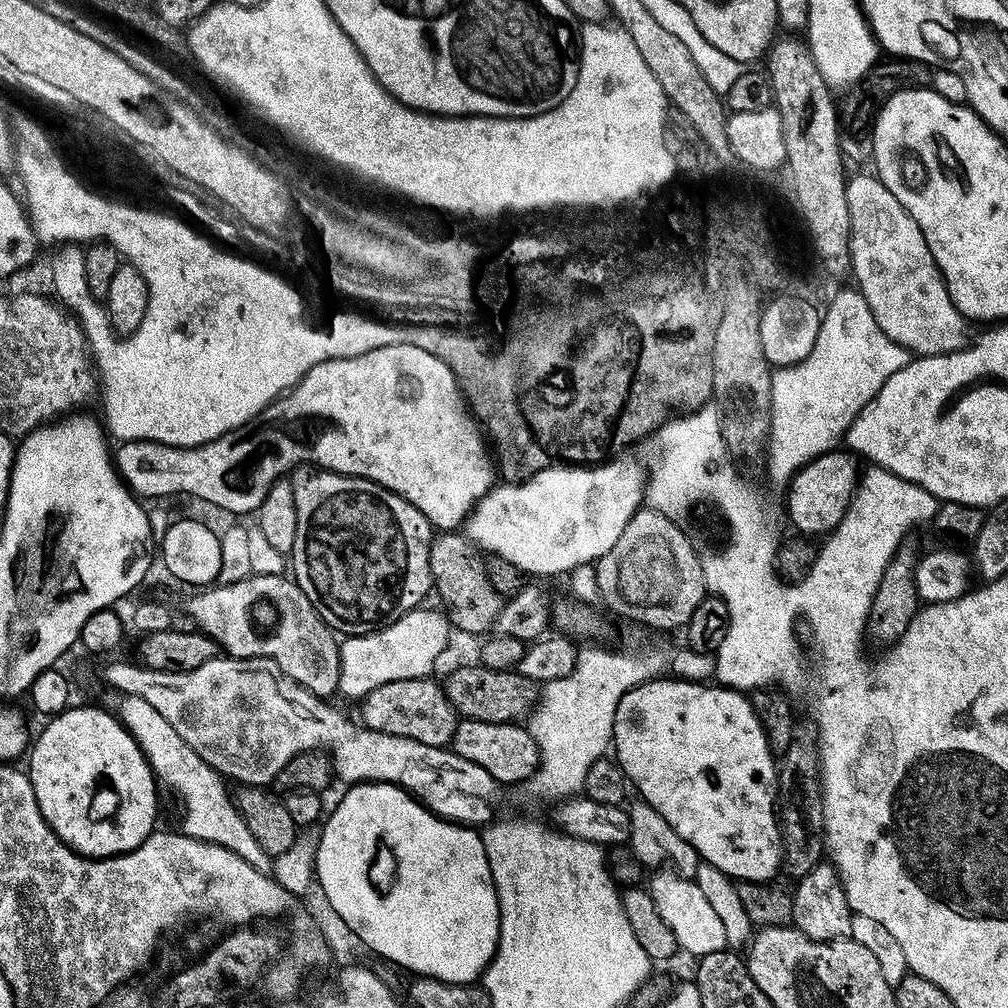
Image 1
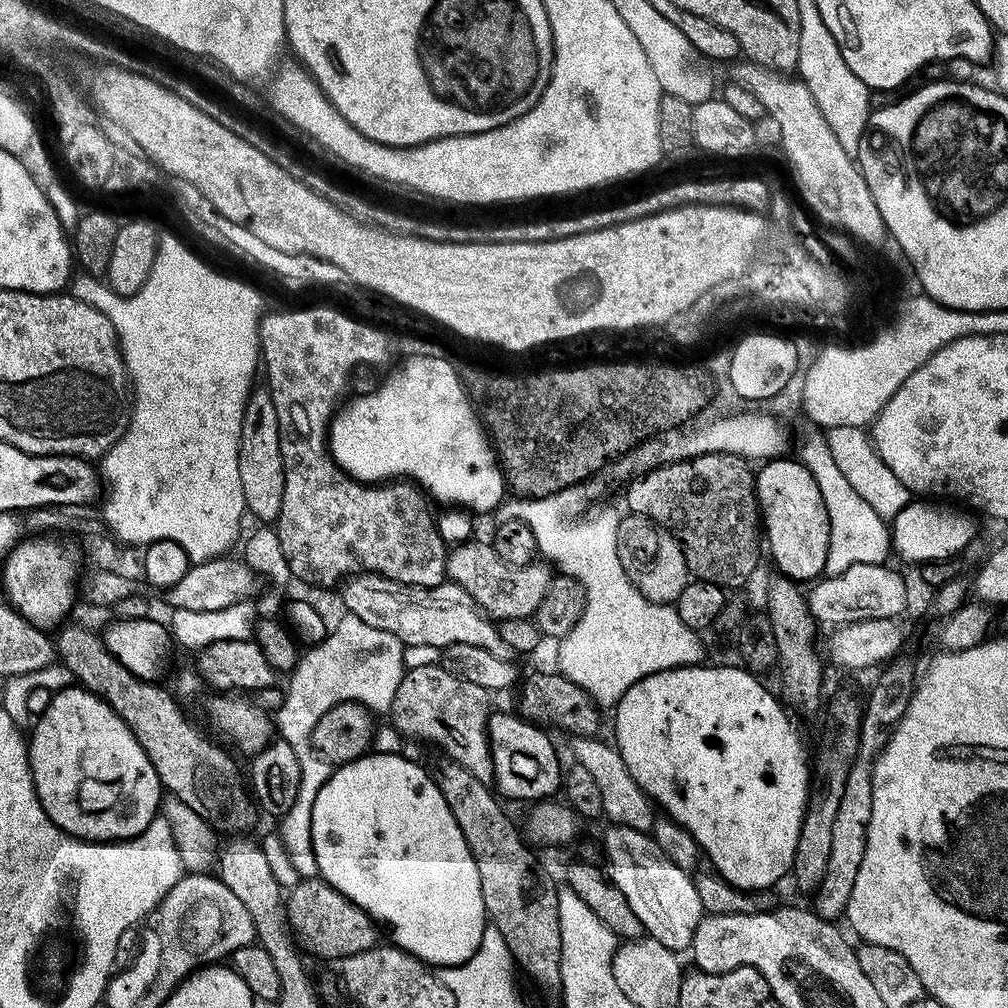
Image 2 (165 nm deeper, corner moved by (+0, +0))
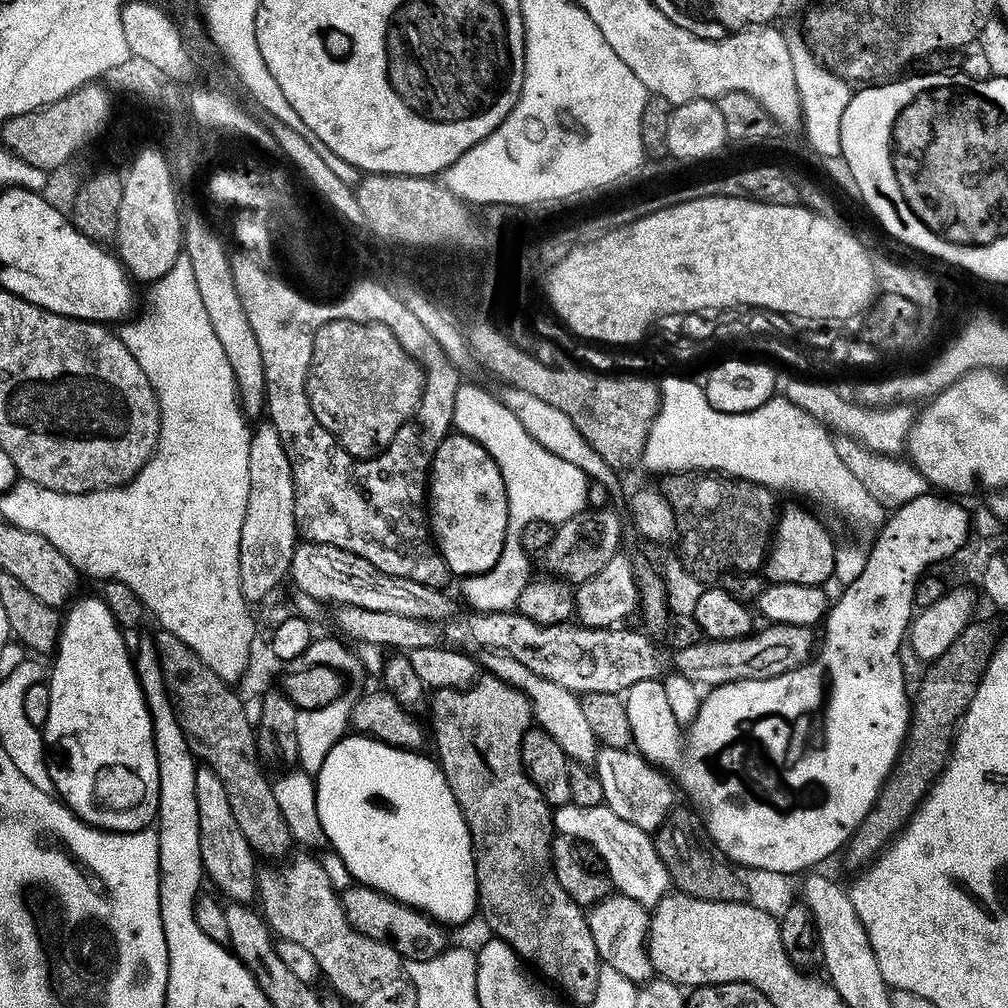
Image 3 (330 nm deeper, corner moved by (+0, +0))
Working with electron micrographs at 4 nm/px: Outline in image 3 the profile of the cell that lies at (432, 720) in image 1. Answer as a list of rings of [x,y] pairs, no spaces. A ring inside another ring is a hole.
[[[484,674],[477,684],[476,681],[469,683],[467,688],[435,689],[430,696],[430,712],[431,708],[430,732],[436,735],[435,755],[440,771],[458,802],[472,839],[478,912],[485,916],[495,939],[505,940],[545,981],[553,980],[569,1001],[591,1005],[596,996],[602,961],[594,946],[594,934],[590,934],[585,909],[577,906],[570,894],[558,886],[558,878],[554,878],[554,812],[536,783],[529,778],[522,762],[522,738],[534,724],[532,703],[524,692],[512,688],[497,676]]]

